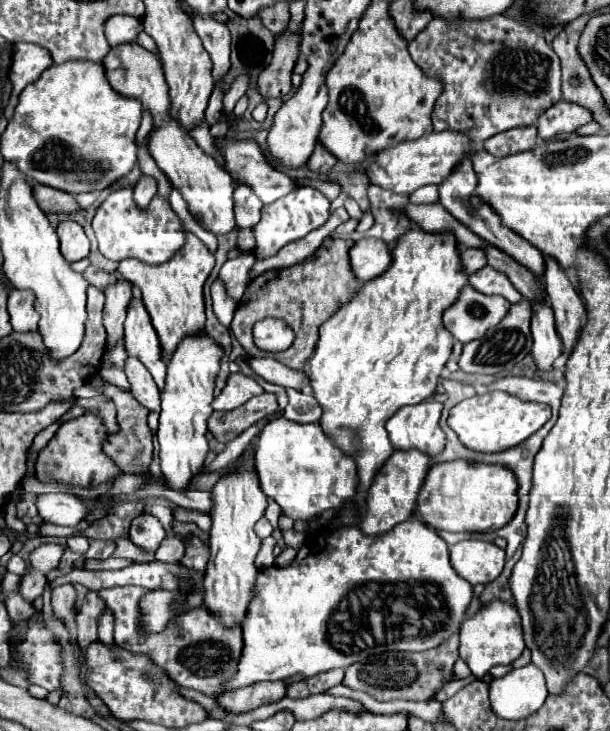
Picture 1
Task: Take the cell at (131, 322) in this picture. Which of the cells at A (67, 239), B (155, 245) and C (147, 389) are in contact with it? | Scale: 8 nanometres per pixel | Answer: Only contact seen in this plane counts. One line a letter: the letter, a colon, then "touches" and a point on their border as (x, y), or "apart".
A: apart
B: apart
C: touches (147, 371)

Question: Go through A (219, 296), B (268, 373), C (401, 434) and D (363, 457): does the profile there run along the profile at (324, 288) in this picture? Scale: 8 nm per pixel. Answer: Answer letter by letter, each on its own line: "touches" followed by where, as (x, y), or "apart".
A: touches (233, 314)
B: touches (277, 361)
C: apart
D: touches (330, 317)

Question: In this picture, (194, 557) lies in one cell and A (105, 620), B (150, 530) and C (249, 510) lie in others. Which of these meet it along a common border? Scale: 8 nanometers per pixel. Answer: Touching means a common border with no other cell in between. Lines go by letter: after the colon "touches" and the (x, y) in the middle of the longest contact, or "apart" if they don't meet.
A: apart
B: apart
C: touches (208, 558)

